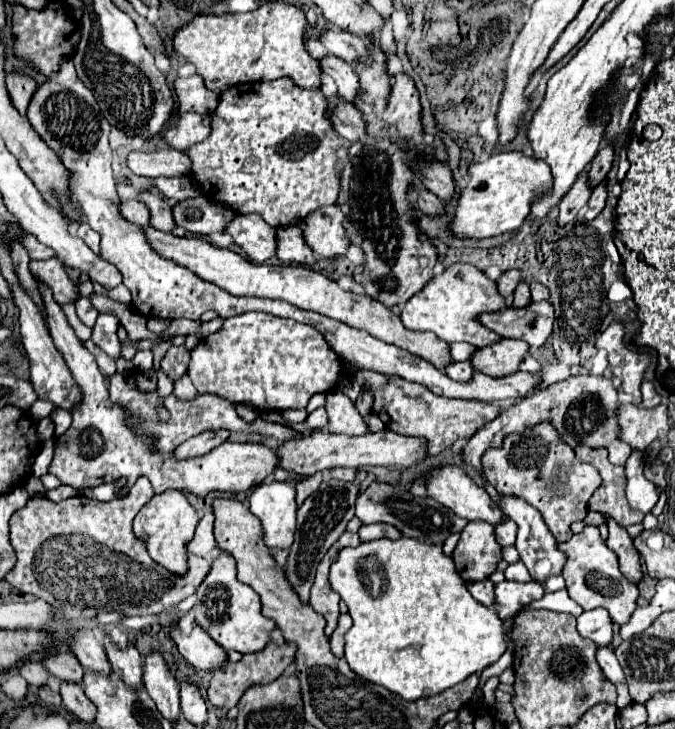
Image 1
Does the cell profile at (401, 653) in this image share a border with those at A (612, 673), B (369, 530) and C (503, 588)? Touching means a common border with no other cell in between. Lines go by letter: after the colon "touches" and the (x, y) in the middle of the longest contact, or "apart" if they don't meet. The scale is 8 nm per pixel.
A: apart
B: touches (382, 537)
C: touches (498, 614)

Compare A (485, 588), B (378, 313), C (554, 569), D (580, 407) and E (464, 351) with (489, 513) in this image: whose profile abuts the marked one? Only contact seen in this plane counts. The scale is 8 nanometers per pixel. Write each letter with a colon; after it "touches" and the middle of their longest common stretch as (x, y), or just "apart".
A: apart
B: apart
C: touches (501, 510)
D: touches (489, 495)
E: apart

